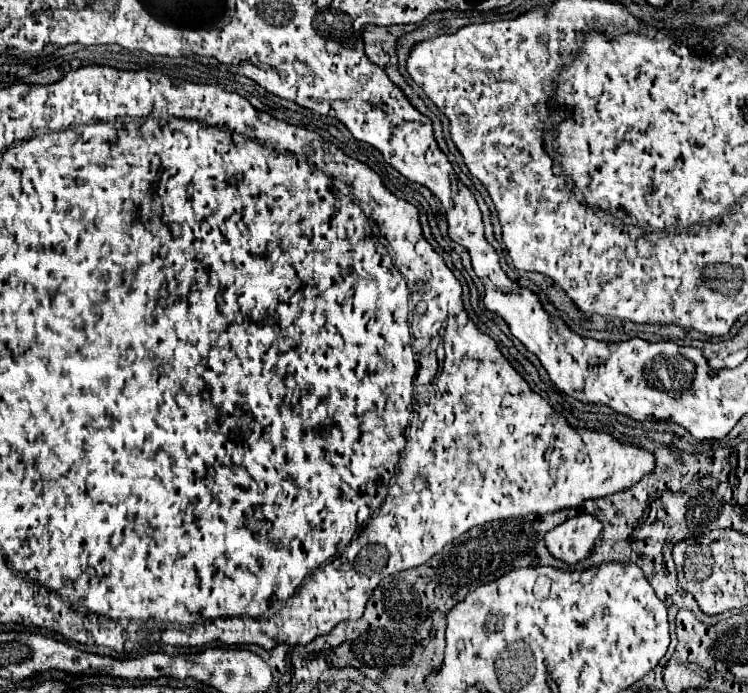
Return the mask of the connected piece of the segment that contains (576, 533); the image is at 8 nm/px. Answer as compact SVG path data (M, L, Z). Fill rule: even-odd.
M578 514L566 520L562 526L552 528L546 534L546 546L554 558L568 564L576 564L590 554L600 532L602 522L596 516Z

